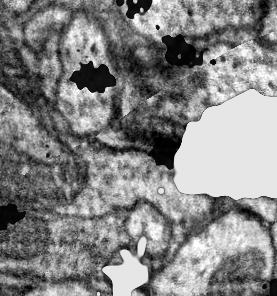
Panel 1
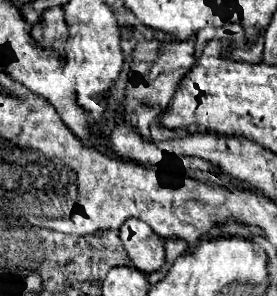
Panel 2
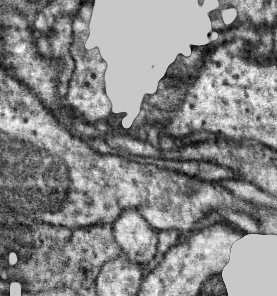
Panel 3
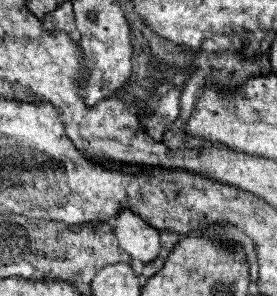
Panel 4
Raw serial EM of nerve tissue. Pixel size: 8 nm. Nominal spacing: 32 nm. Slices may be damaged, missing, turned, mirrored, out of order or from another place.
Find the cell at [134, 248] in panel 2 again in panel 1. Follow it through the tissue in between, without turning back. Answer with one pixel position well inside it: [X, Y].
[150, 232]

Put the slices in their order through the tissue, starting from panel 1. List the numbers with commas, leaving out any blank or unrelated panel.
1, 3, 2, 4

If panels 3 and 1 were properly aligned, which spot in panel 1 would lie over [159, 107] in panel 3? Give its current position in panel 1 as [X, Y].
[173, 98]

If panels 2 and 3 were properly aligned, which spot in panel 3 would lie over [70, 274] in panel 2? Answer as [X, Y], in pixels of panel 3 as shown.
[60, 269]

